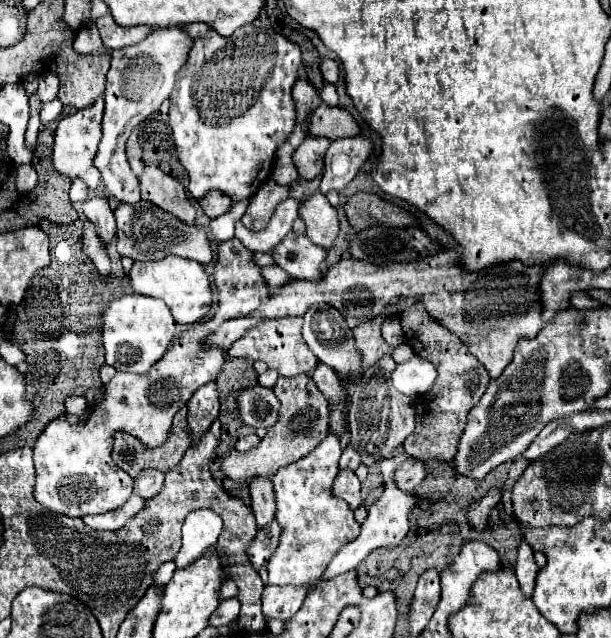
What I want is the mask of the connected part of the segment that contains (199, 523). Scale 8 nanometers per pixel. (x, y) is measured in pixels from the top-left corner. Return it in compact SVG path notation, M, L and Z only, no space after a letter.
M197 509L183 523L183 547L175 557L177 567L187 567L213 547L221 533L221 517L209 509Z

